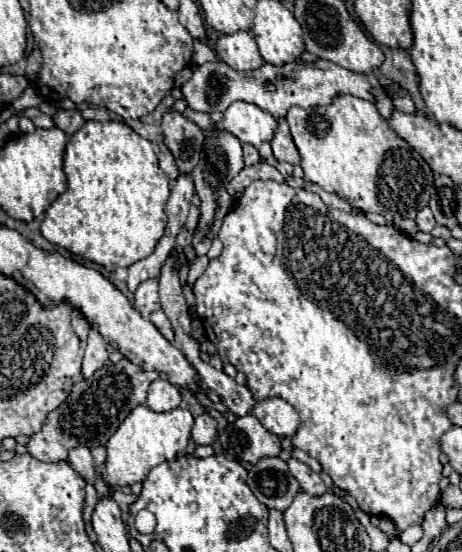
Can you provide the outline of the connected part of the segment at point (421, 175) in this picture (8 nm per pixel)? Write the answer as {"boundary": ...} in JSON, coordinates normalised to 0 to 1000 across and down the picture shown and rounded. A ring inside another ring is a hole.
{"boundary":[[[729,172],[703,194],[630,194],[617,216],[652,277],[660,328],[695,335],[790,386],[825,386],[838,400],[898,397],[911,379],[911,346],[924,375],[937,335],[933,303],[842,230],[803,183]]]}

